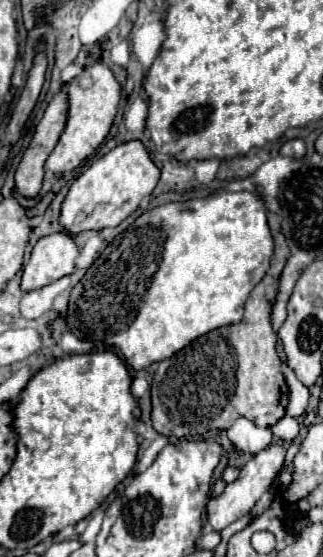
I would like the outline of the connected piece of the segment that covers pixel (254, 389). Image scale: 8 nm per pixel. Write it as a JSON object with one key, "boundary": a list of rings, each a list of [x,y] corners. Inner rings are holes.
{"boundary":[[[269,212],[269,228],[275,238],[275,254],[265,278],[253,288],[245,304],[245,316],[239,324],[217,328],[171,358],[159,362],[153,386],[153,428],[159,434],[187,438],[205,434],[207,430],[227,430],[241,416],[255,426],[267,428],[285,416],[287,384],[281,374],[281,362],[275,350],[277,334],[271,328],[271,308],[277,294],[279,276],[291,256],[287,242],[281,234],[281,216]],[[233,352],[235,352],[235,380],[233,380]]]}

